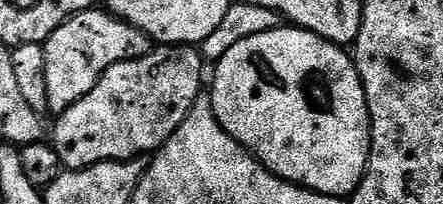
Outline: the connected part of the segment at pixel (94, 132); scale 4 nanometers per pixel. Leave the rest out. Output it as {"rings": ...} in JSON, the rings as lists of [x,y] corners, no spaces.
{"rings":[[[165,44],[143,55],[141,58],[136,58],[130,62],[120,62],[111,68],[107,68],[102,72],[101,79],[97,81],[95,88],[91,88],[91,92],[87,92],[87,96],[83,96],[75,104],[71,104],[65,109],[63,113],[56,115],[54,122],[57,123],[51,126],[51,144],[59,156],[62,167],[64,167],[65,170],[82,170],[84,166],[94,166],[100,162],[125,162],[128,158],[149,156],[160,150],[165,141],[173,135],[175,128],[179,128],[179,124],[183,124],[183,120],[191,112],[195,100],[203,92],[203,86],[201,86],[201,64],[203,65],[203,57],[200,49],[194,48],[193,46]]]}

